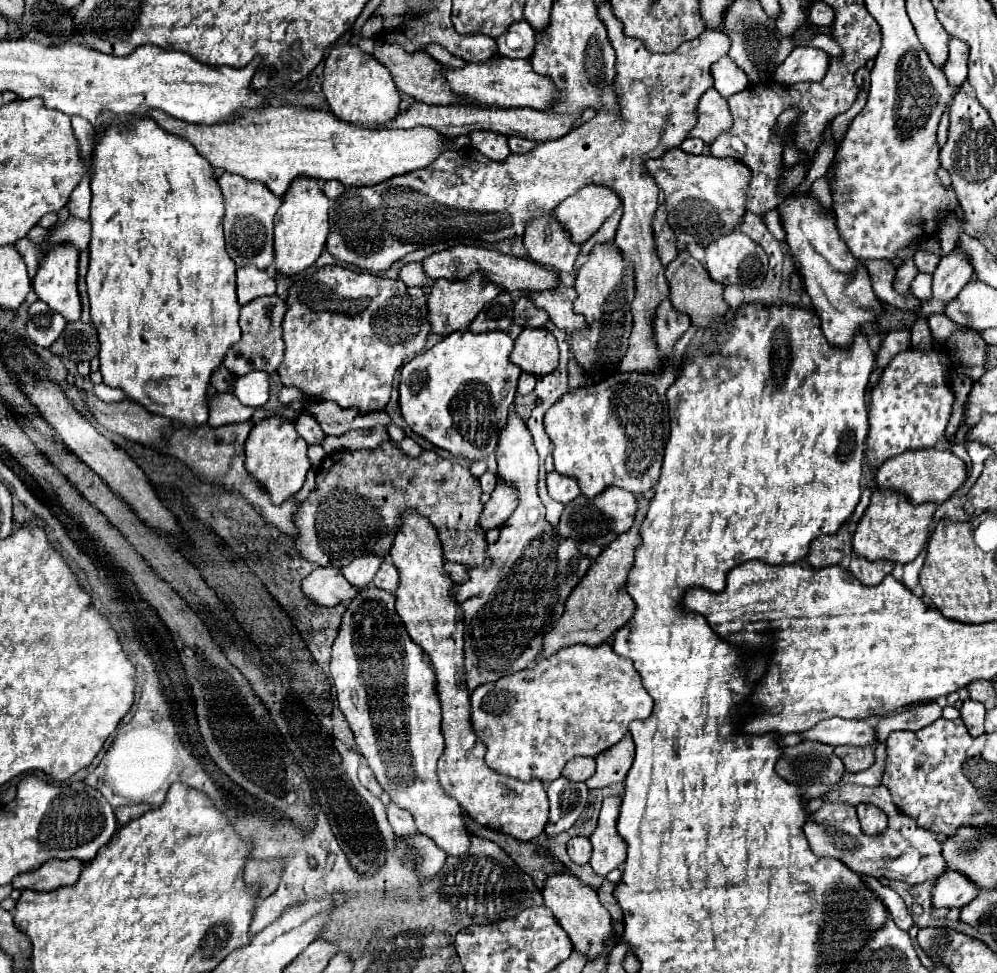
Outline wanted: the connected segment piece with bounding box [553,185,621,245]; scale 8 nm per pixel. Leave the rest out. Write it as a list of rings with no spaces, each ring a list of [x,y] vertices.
[[[587,185],[575,195],[567,197],[553,215],[565,225],[565,231],[571,237],[571,243],[581,245],[589,237],[597,233],[603,221],[621,205],[619,197],[607,189],[597,185]]]

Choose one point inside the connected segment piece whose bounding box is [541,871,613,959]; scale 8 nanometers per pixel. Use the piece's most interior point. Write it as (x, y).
(576, 906)

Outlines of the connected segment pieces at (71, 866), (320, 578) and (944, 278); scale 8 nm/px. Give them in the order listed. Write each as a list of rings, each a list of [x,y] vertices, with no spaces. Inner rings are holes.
[[[51,859],[39,869],[21,873],[13,879],[15,889],[35,889],[35,891],[53,891],[63,885],[73,885],[79,877],[83,863],[77,859]]]
[[[337,567],[315,569],[303,579],[301,589],[307,599],[323,607],[333,607],[345,599],[353,599],[359,593],[347,583],[341,569]]]
[[[957,247],[941,257],[937,271],[933,273],[933,297],[921,303],[921,313],[929,317],[931,313],[943,313],[945,305],[965,287],[965,283],[973,277],[973,267],[965,261],[965,255],[957,251]]]

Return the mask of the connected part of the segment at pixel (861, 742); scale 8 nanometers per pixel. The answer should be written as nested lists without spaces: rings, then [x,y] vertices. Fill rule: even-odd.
[[[831,717],[821,723],[817,723],[813,729],[803,733],[809,741],[829,743],[829,745],[853,745],[853,747],[875,747],[877,745],[877,733],[875,727],[867,719],[841,719]]]

